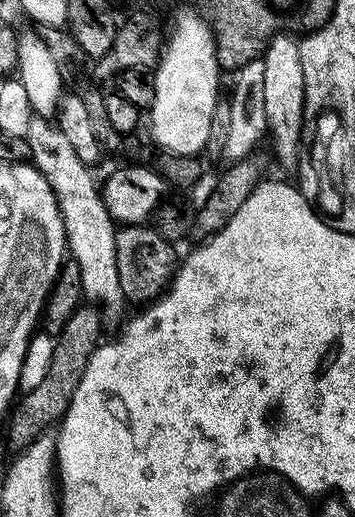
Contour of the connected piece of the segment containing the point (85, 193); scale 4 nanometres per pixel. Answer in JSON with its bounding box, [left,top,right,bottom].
[24,115,126,323]

